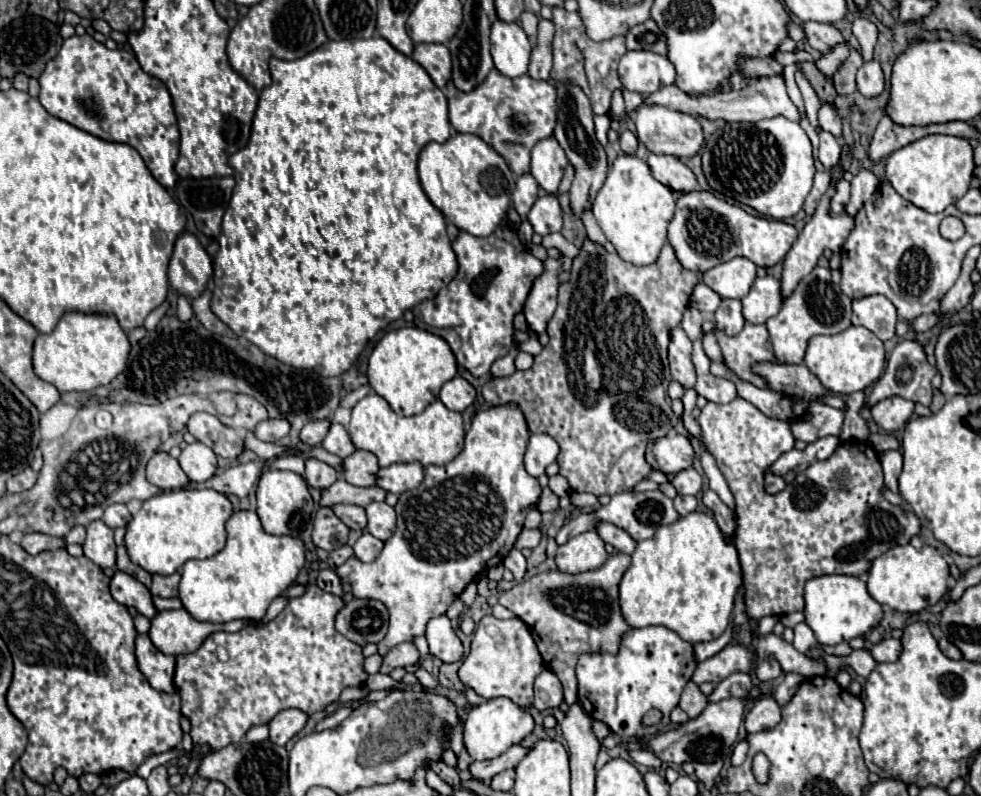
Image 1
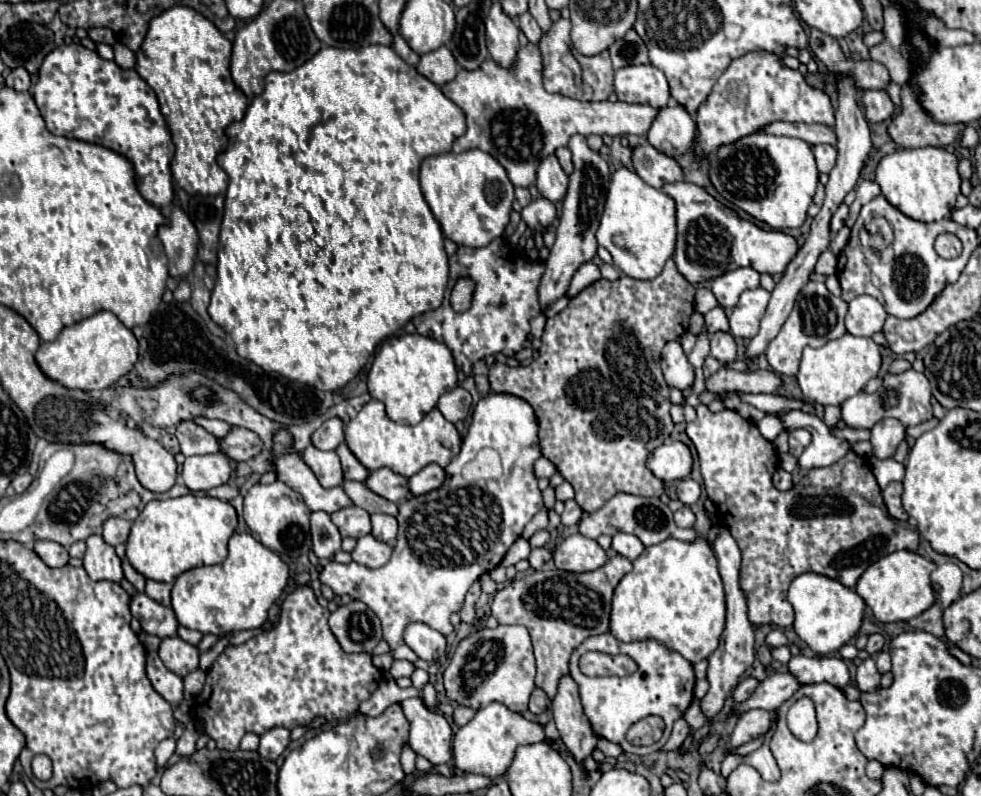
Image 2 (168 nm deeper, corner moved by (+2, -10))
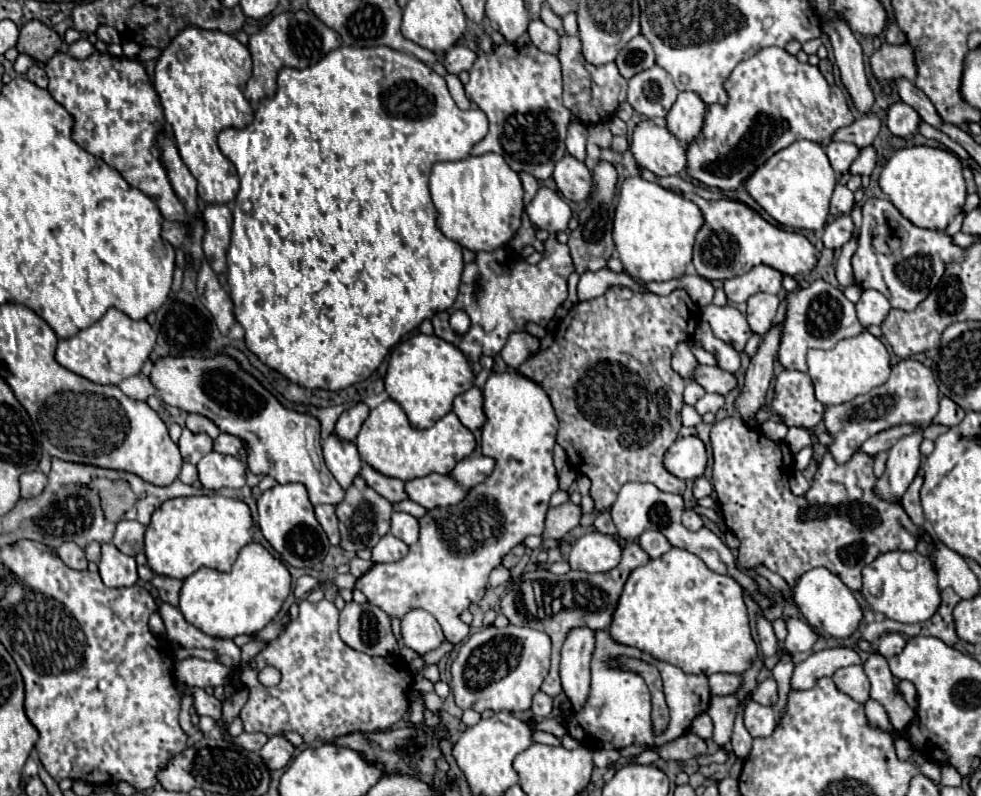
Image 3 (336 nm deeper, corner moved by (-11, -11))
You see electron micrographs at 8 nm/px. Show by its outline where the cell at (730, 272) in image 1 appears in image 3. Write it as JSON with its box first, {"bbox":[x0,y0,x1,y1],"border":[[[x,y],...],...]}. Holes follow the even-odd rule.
{"bbox":[724,265,783,303],"border":[[[767,265],[753,267],[745,275],[739,275],[724,281],[724,291],[731,303],[745,303],[751,295],[765,291],[765,293],[779,293],[781,291],[783,275]]]}

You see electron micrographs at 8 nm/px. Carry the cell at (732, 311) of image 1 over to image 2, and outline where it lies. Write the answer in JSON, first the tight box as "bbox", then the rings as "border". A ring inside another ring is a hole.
{"bbox":[710,332,736,364],"border":[[[718,332],[718,334],[710,336],[710,344],[712,344],[712,356],[718,362],[732,364],[736,360],[736,342],[734,342],[732,334]]]}

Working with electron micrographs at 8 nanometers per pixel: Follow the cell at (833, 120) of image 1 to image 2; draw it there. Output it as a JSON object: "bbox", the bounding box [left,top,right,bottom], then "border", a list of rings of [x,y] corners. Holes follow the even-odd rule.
{"bbox":[692,52,834,160],"border":[[[748,52],[730,62],[726,72],[714,84],[706,102],[696,114],[696,142],[692,146],[694,160],[702,160],[724,144],[732,144],[744,136],[764,130],[772,122],[806,122],[834,126],[834,108],[824,90],[808,86],[798,70],[782,64],[772,52]]]}

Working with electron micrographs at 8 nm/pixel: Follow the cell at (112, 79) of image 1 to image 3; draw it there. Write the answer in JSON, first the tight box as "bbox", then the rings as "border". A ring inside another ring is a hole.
{"bbox":[45,51,187,221],"border":[[[95,51],[87,59],[75,59],[69,53],[57,53],[47,63],[45,71],[49,77],[51,97],[59,105],[63,105],[73,119],[73,141],[95,157],[101,157],[107,165],[115,167],[131,187],[137,187],[139,191],[149,195],[157,203],[165,219],[187,221],[185,207],[171,189],[171,181],[167,181],[167,169],[163,169],[163,161],[159,161],[159,145],[155,145],[155,137],[159,137],[159,129],[167,129],[167,123],[163,117],[163,107],[159,105],[159,95],[155,93],[153,81],[145,67],[129,57],[111,57],[107,53]]]}

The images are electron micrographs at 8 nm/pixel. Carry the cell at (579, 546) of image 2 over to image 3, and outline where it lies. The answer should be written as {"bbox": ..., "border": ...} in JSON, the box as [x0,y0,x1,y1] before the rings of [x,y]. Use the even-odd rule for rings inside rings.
{"bbox":[569,531,621,573],"border":[[[591,531],[577,539],[571,547],[569,565],[577,571],[599,573],[617,567],[621,561],[621,547],[603,533]]]}

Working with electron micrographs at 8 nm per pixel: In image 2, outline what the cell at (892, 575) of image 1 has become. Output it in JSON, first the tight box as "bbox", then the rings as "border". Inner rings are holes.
{"bbox":[856,550,936,622],"border":[[[910,550],[892,552],[864,570],[864,574],[856,582],[856,594],[862,596],[866,606],[872,610],[874,618],[880,622],[910,620],[914,616],[920,616],[936,600],[936,594],[930,582],[930,572],[934,568],[936,564],[932,560],[916,552],[910,552]]]}

